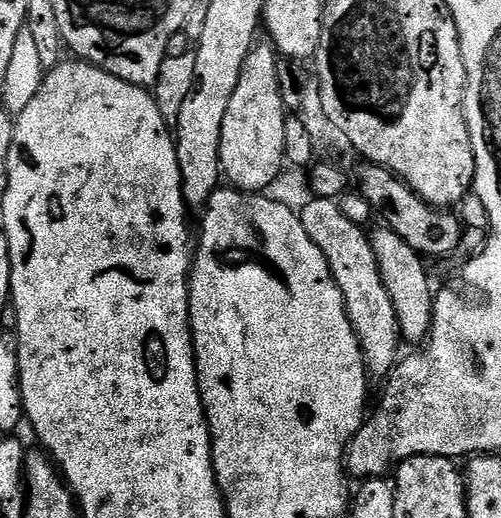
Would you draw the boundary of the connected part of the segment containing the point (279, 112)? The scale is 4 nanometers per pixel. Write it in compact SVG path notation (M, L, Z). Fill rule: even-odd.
M259 41L250 51L248 60L244 60L244 68L240 72L240 84L236 84L236 92L232 92L228 112L224 115L224 132L220 132L220 160L225 181L231 187L247 192L266 191L286 162L284 124L288 111L286 111L287 103L284 101L282 86L278 82L280 55L269 41L262 41Z

